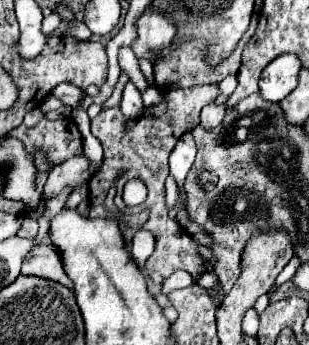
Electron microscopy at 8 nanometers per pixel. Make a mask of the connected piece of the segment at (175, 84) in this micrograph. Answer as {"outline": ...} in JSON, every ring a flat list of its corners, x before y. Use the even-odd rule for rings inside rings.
{"outline":[[248,30,242,40,238,42,238,48,224,58,222,62,218,62,216,66,206,64,206,42,202,38,190,38,178,44,178,48,174,48,174,52,170,52,166,58,158,60,154,64,154,76,156,76,156,86,162,90,170,90,170,88,188,88,188,86,202,86,202,84,220,84,228,74,236,74,240,68,240,56,242,56,242,48,248,44,250,36,254,34,254,30]]}

